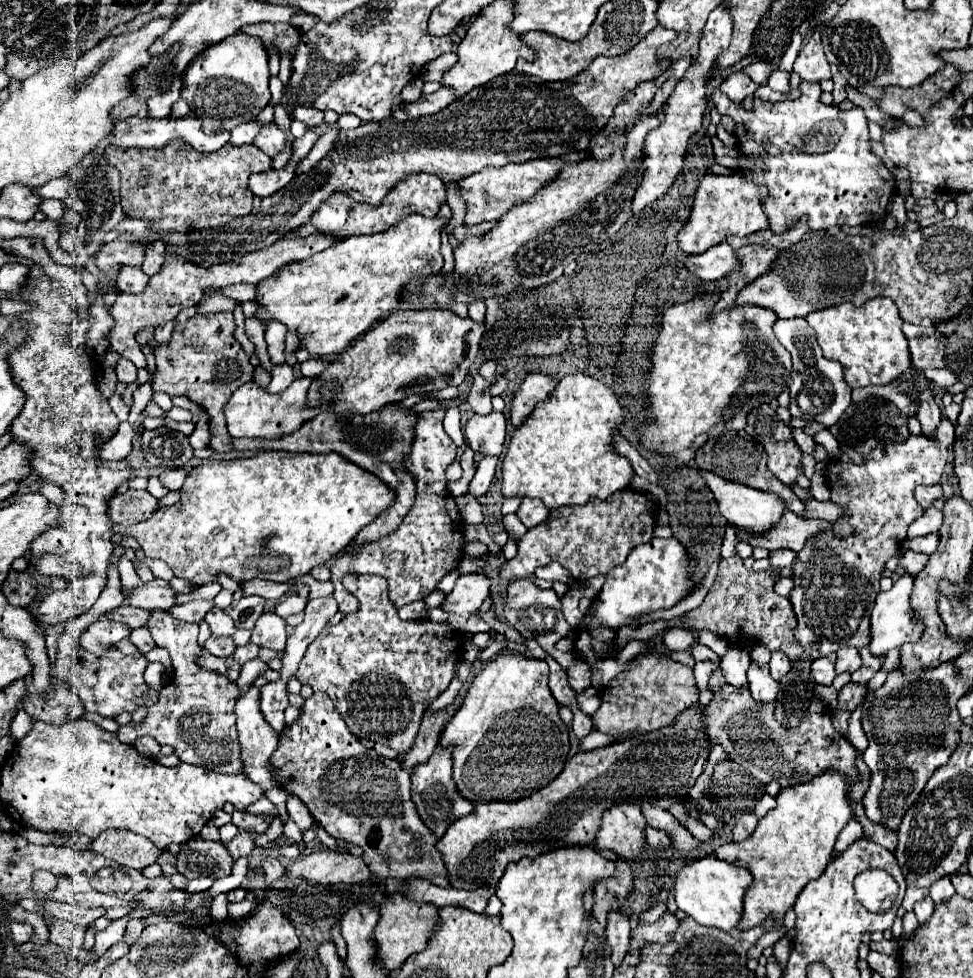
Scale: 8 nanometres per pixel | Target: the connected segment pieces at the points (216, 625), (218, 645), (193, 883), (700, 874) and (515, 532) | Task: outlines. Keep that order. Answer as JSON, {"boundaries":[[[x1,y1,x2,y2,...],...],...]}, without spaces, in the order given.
{"boundaries":[[[212,608,208,614,206,614,206,622,210,624,210,628,212,628,212,634,214,636,232,636,234,632,236,632,236,626,234,626,234,622,230,622,230,618,222,612,222,614,216,614,216,610,218,608]],[[210,636,210,638,206,640,204,648,206,648,210,654,214,654,214,656,226,658,226,656,230,656,230,654,234,652,236,644,232,642,232,638,214,638,214,636]],[[209,877,197,878,188,881,188,884,184,890,190,893,200,893,207,891,213,885,213,883,214,880,210,879]],[[700,858,678,870,676,904,702,926,732,930,742,920,742,898,750,888,752,874,742,866,732,866,720,858]],[[508,514,508,516,502,518,502,522,504,522,504,528,506,528,516,540,524,534,524,526,520,524,520,520,518,520,516,516,510,516,510,514]]]}

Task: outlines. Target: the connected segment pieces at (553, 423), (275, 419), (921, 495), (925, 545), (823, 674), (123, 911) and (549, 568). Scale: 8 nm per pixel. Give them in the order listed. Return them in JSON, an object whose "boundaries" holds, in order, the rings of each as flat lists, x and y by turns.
{"boundaries":[[[568,374,550,392,550,398,534,408,526,422,514,430,508,452,502,462,502,494,540,498,546,508,586,504,590,498,606,500,616,490,630,486,634,468,626,456,614,450,614,434,624,422,626,410,620,406,614,390,586,374]],[[300,376,300,378,294,378,292,384,284,392,278,392,278,394,268,392,266,388,258,386,254,380,240,386,232,394,232,398,228,400,226,410,224,410,228,432,234,438,244,438,244,436,250,436,250,438,282,438,286,434,298,430,302,426,302,422,314,418,322,410,322,406,306,406,306,394,308,394,308,390,314,382,318,382,316,376,312,376,312,378]],[[936,484,936,486,918,486,918,490,914,490,914,496,916,496,916,502,926,510,934,504,934,500,942,498,942,484]],[[926,534,926,536,914,538,914,540,906,540,904,546,910,550,916,550,916,552,934,554,934,550,938,548,938,534]],[[830,654,830,656,824,656,824,658,818,658,812,662,812,680,816,684,822,684,822,686,830,686,836,672,834,672,834,660,836,660,836,654]],[[130,902,130,904,128,904,127,906,119,906,108,909,104,917,113,921,123,917,124,915,128,914,129,912,131,912,132,910,138,907,139,906,138,904,136,904,136,902]],[[552,562,544,567,537,568,535,576,548,582,558,580,558,582,564,582,564,584,570,584,570,578,572,578,570,572,562,564,558,564,558,562]]]}

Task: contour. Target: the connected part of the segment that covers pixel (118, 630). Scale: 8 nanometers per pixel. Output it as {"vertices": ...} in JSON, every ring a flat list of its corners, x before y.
{"vertices":[[98,620,94,624,88,626,86,634,82,634,80,644,84,650,92,652,92,654,106,654,106,650,114,648,116,642,130,638,132,630,122,624,122,622,114,622,114,620]]}

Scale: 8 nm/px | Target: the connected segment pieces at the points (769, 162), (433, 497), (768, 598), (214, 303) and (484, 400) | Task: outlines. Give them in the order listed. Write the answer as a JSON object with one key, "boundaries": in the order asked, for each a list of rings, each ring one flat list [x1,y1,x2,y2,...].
{"boundaries":[[[806,80,800,82,800,98,774,104,754,98,754,110,750,112,746,112,742,104,730,102,730,98,726,98,720,90,712,94,712,102,718,112,730,114,730,118,736,122,734,134,738,138,740,152,746,156,746,160,742,160,746,176,770,190,764,206,770,218,770,230,774,234,788,232,802,216,808,218,812,232,822,232,830,226,864,226,884,220,888,202,894,196,894,188,886,188,886,166,876,154,872,154,868,120,864,118,862,108,854,106,852,110,840,110,834,104,826,106,820,102,820,84]],[[444,408,422,412,414,426,416,438,410,458,406,458,406,468,416,478,416,502,398,526,398,530,382,538,380,542,372,542,362,548,348,548,346,554,332,564,330,570,334,598,342,614,358,610,356,598,350,596,350,592,346,592,342,584,342,578,346,574,378,574,386,578,392,602,402,608,410,602,424,600,430,592,436,590,444,574,458,568,464,550,464,522,460,518,456,502,446,488,446,468,454,462,456,446,442,428,444,412]],[[738,554,722,560,718,576,704,602,682,616,684,628,692,632,710,630,712,634,726,638,730,646,740,646,742,650,750,650,754,646,764,646,770,652,780,650,790,658,790,662,800,662,800,658,804,658,804,650,794,640,796,614,792,610,792,602,774,592,778,578,778,570,772,566,764,572,746,568]],[[210,296,210,298,204,298,200,300,198,304,198,312,202,314,208,314,208,312,224,312,224,310,234,310,236,306,236,300,232,298,226,298,226,296]],[[474,376,474,386,468,394,468,402,476,414,488,414,490,412,490,388,496,382,488,382,482,376]]]}

